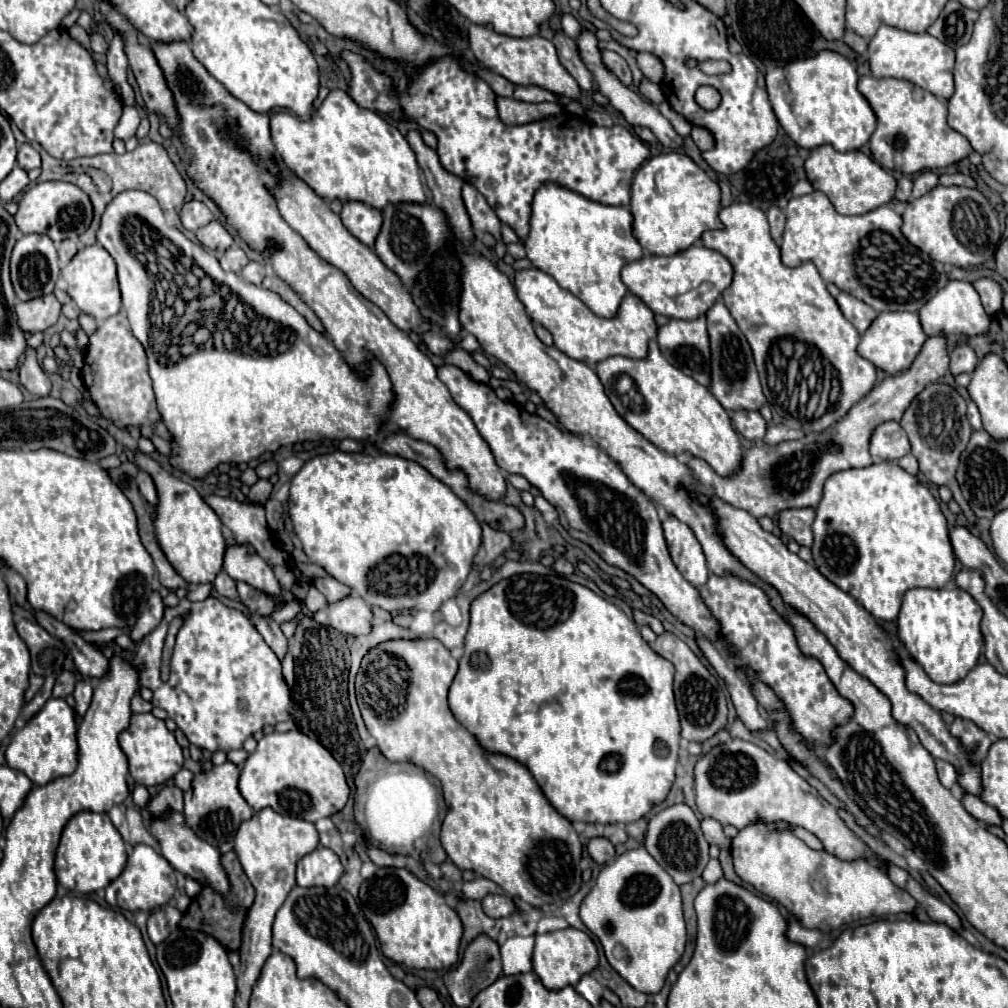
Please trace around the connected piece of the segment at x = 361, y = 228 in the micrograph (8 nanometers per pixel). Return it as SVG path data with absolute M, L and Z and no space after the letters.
M345 202L341 210L343 226L365 246L375 248L383 218L381 212L363 204L363 202Z

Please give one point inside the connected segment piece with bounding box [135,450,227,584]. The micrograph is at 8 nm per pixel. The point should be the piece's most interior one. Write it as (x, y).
(189, 532)

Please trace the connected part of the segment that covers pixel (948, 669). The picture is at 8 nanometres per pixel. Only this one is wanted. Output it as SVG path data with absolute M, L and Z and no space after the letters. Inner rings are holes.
M911 588L903 596L897 618L899 640L933 682L953 684L965 678L979 660L983 648L981 618L981 606L961 588Z

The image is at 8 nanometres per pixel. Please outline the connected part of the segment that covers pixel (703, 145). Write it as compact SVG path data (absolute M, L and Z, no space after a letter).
M693 126L691 138L693 138L693 142L697 144L699 150L709 150L709 148L713 148L713 138L711 138L711 134L709 134L705 128Z

